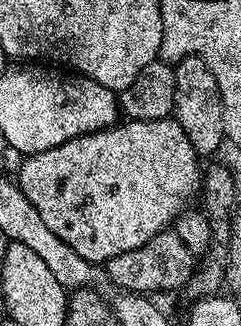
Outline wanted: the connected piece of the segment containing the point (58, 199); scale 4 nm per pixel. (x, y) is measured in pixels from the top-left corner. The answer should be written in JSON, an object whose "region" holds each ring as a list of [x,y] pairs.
{"region":[[[163,117],[153,121],[124,119],[111,125],[109,129],[99,129],[97,133],[84,133],[81,137],[70,139],[58,147],[50,147],[41,153],[25,156],[24,164],[18,172],[18,184],[26,195],[26,199],[30,199],[30,203],[34,203],[38,215],[42,215],[46,227],[50,227],[50,231],[54,231],[54,235],[58,235],[58,239],[62,239],[62,243],[74,247],[74,251],[78,251],[78,255],[82,255],[82,259],[93,263],[106,263],[118,255],[126,255],[126,251],[134,251],[134,247],[142,247],[142,243],[150,243],[150,239],[154,239],[154,235],[165,232],[176,218],[189,208],[188,200],[195,193],[197,196],[202,185],[202,161],[194,151],[190,139],[186,139],[186,131],[182,131],[180,124],[172,117]]]}

